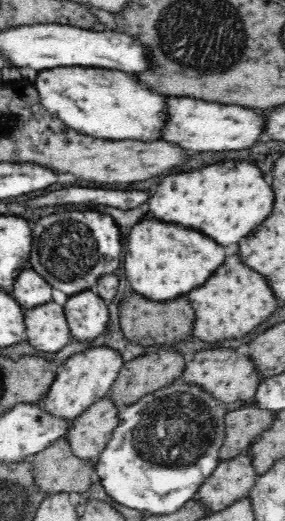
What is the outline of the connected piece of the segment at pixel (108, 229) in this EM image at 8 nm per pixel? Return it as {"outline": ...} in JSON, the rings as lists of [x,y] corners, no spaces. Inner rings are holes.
{"outline":[[[62,211],[48,217],[42,217],[32,225],[34,245],[32,245],[29,267],[32,265],[54,289],[62,291],[67,296],[79,294],[82,290],[96,290],[98,279],[112,274],[122,263],[122,237],[118,225],[110,215],[96,211]]]}

